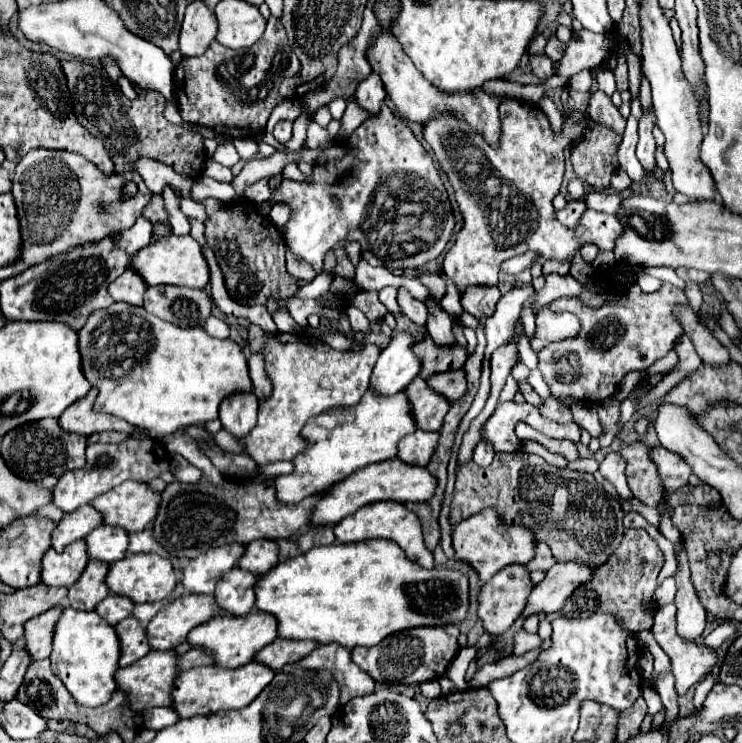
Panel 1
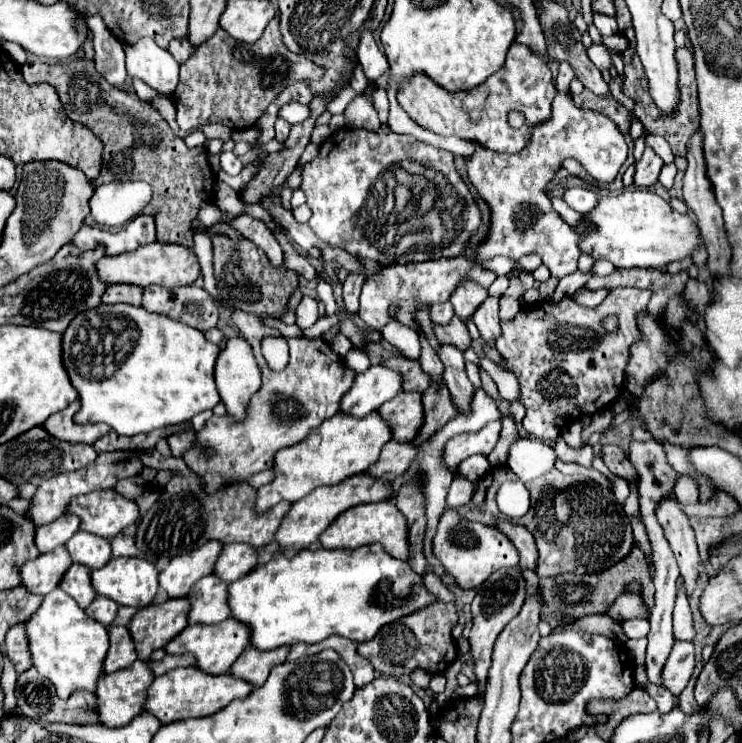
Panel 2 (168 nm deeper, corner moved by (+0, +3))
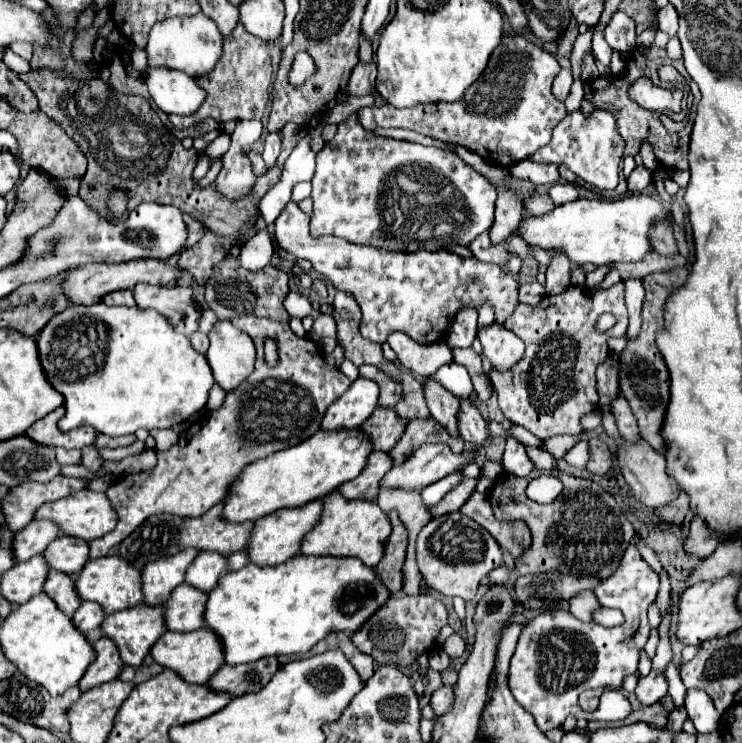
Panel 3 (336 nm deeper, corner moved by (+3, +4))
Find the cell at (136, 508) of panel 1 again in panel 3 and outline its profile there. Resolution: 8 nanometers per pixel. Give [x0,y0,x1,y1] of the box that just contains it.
[35,490,117,540]

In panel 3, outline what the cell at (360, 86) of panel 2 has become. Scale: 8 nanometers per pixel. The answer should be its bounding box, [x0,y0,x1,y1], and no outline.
[358,34,373,63]

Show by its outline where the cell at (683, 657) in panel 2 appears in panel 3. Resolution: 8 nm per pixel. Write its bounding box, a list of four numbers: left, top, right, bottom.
[635,670,667,706]

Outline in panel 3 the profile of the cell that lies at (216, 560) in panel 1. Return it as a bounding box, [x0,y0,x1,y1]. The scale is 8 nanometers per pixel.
[143,548,197,606]

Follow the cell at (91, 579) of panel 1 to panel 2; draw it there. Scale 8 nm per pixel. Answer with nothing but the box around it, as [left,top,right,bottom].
[60,563,96,609]

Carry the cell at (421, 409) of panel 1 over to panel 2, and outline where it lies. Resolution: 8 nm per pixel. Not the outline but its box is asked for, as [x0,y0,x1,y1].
[378,393,424,441]

